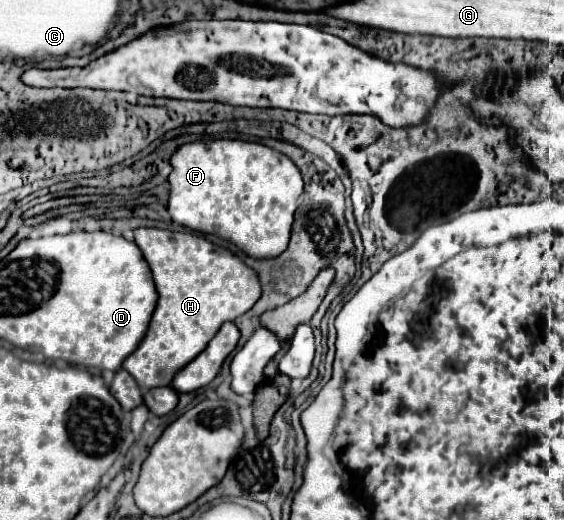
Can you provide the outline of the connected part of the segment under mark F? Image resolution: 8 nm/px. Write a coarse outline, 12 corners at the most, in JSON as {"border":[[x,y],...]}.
{"border":[[237,139],[171,157],[169,215],[253,259],[287,249],[303,179]]}

